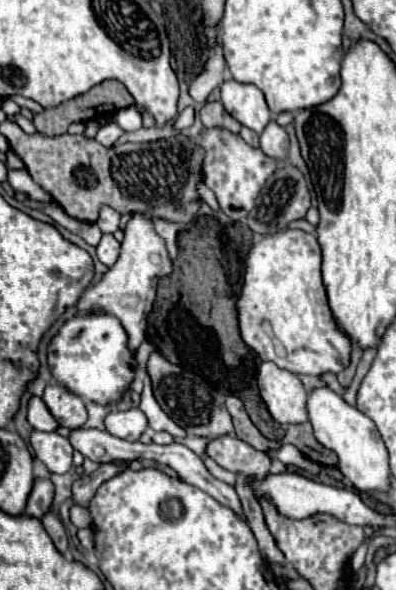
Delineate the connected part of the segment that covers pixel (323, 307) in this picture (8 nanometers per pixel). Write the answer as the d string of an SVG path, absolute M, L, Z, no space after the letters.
M282 229L278 231L278 235L266 235L256 245L252 245L246 257L246 273L244 273L242 299L238 299L238 313L240 313L242 339L250 349L258 353L262 361L270 359L278 367L288 369L292 373L306 373L318 377L324 373L338 375L350 365L352 339L338 327L330 311L320 265L322 265L322 251L316 241L316 235L312 233L304 233L298 229Z

